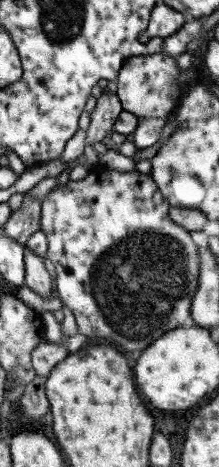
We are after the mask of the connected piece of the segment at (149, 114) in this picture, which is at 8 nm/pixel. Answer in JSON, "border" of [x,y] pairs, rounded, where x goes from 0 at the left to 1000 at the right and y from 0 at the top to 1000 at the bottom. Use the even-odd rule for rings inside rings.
{"border":[[[763,116],[598,120],[557,135],[553,148],[507,178],[507,191],[548,216],[562,236],[626,253],[607,281],[607,306],[630,321],[689,315],[726,298],[744,268],[776,259],[822,201],[877,173],[808,178],[817,156],[799,124]]]}

